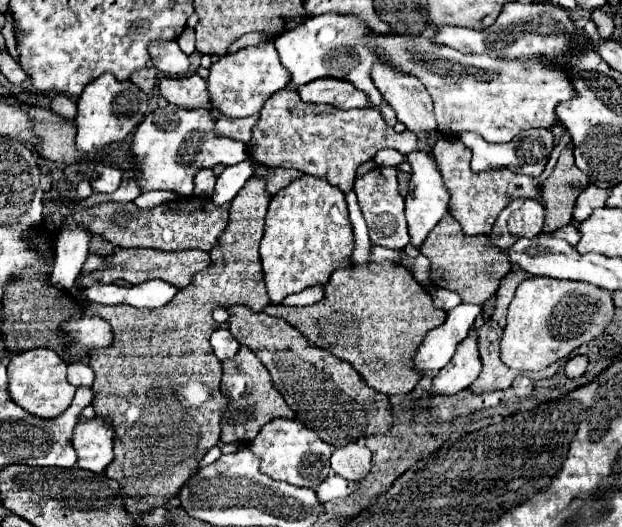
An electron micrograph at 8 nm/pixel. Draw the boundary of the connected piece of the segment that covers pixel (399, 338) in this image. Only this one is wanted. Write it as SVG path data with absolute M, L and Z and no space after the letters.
M369 262L365 266L353 264L347 268L335 270L327 284L325 298L321 302L311 304L311 306L301 306L301 308L295 308L295 306L289 308L283 304L279 304L279 306L267 304L267 308L263 308L263 312L283 318L293 328L297 328L301 334L305 334L305 338L311 344L331 352L339 360L349 362L359 372L359 376L363 378L363 382L367 386L371 386L373 390L383 392L383 394L407 394L417 386L421 376L413 370L411 358L413 358L417 346L421 344L421 340L425 338L425 332L429 332L431 328L437 328L447 318L447 312L433 306L431 298L419 286L419 282L411 276L411 272L407 272L405 266L393 264L393 262L383 262L383 264Z

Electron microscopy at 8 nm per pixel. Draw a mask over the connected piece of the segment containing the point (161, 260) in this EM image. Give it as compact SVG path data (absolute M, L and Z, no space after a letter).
M117 248L113 256L107 258L107 268L103 270L95 270L91 272L89 276L83 276L79 278L79 286L91 286L93 282L115 282L117 278L121 280L127 280L131 284L141 284L145 280L151 280L151 278L159 278L159 280L165 280L169 284L173 284L175 288L183 288L187 284L191 284L195 272L203 270L203 268L211 268L211 258L207 252L203 250L179 250L179 252L163 252L163 250L143 250L143 248L129 248L129 250L123 250L123 248Z

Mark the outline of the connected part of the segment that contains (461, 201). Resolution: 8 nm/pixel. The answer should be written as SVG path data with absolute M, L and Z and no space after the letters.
M441 138L435 144L433 154L435 154L437 166L441 170L443 182L447 186L449 194L451 194L449 212L461 224L463 232L467 232L467 234L489 234L495 220L497 220L497 216L499 216L499 212L519 196L523 196L523 198L541 198L539 186L531 176L515 174L507 168L473 174L471 168L469 168L471 150L461 140Z

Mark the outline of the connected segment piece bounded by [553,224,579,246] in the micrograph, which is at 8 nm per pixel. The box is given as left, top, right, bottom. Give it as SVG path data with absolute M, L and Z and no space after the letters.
M567 224L567 226L559 228L559 230L555 230L553 236L559 236L559 238L567 240L571 246L575 246L579 242L579 232L577 232L577 228L573 224Z

